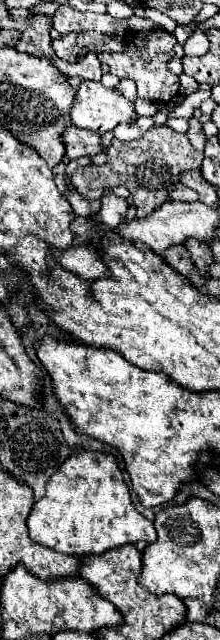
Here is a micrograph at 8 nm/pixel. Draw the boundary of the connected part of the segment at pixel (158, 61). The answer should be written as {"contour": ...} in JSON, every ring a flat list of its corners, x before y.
{"contour":[[146,30,146,32,132,32,126,36,126,50,120,54,98,54,102,64,108,64,110,74,118,78,132,78,138,84,138,96,152,100,152,102,170,102,180,90,180,78,168,70,168,62,174,56,176,38,164,30]]}

